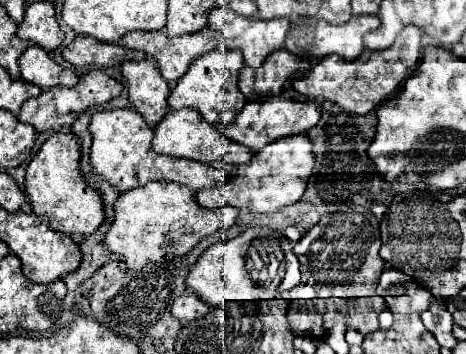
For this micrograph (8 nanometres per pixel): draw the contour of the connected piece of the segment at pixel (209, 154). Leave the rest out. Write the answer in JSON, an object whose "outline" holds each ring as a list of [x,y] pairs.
{"outline":[[[182,108],[182,110],[172,110],[164,116],[164,120],[154,128],[154,142],[152,148],[158,154],[170,154],[170,156],[178,156],[178,158],[190,158],[190,160],[200,160],[200,162],[216,162],[216,160],[224,160],[230,164],[246,164],[252,158],[252,152],[228,138],[224,138],[224,134],[204,122],[204,118],[192,110],[192,108]]]}

